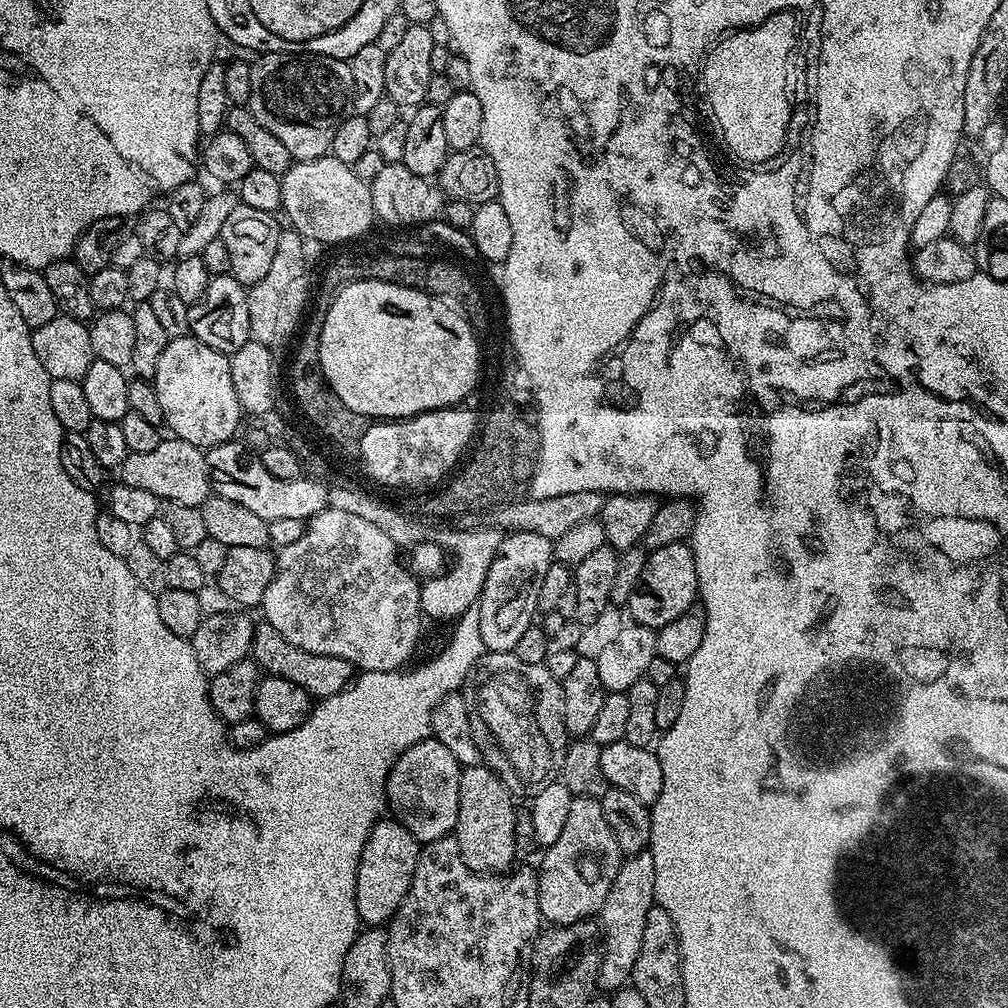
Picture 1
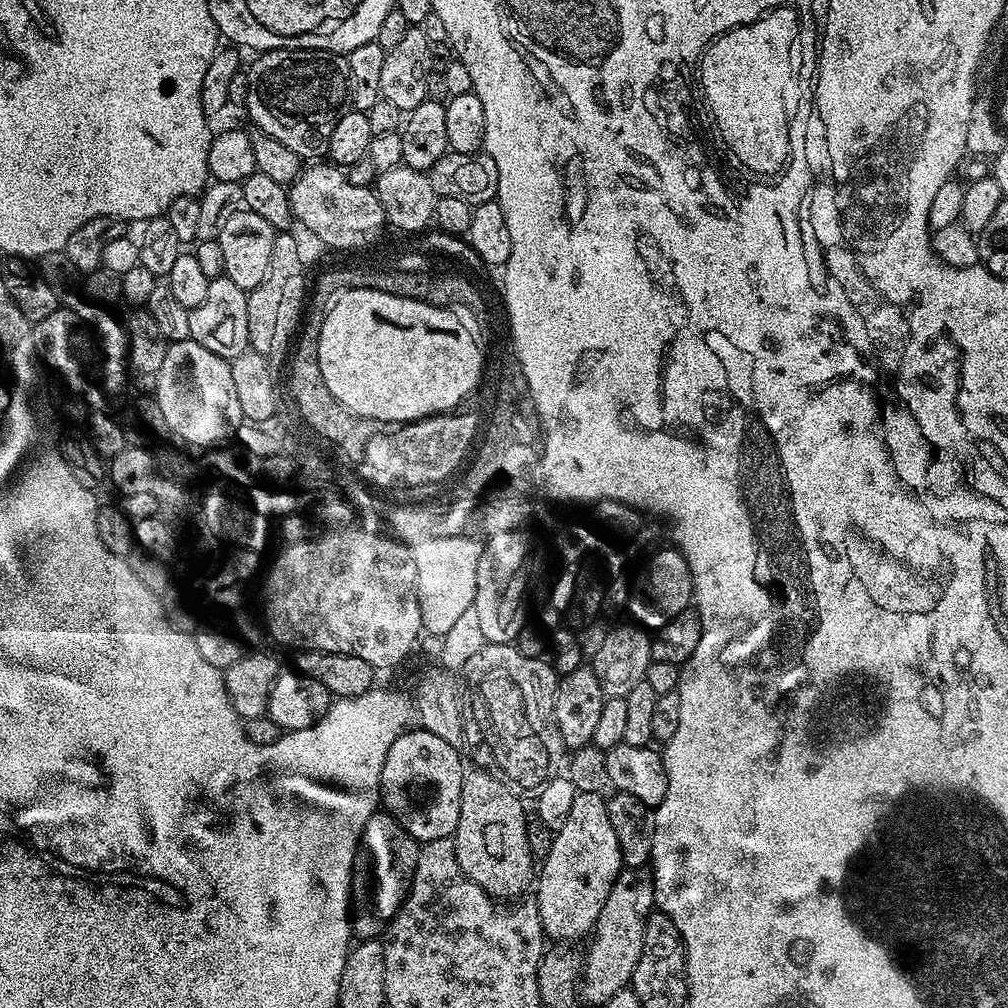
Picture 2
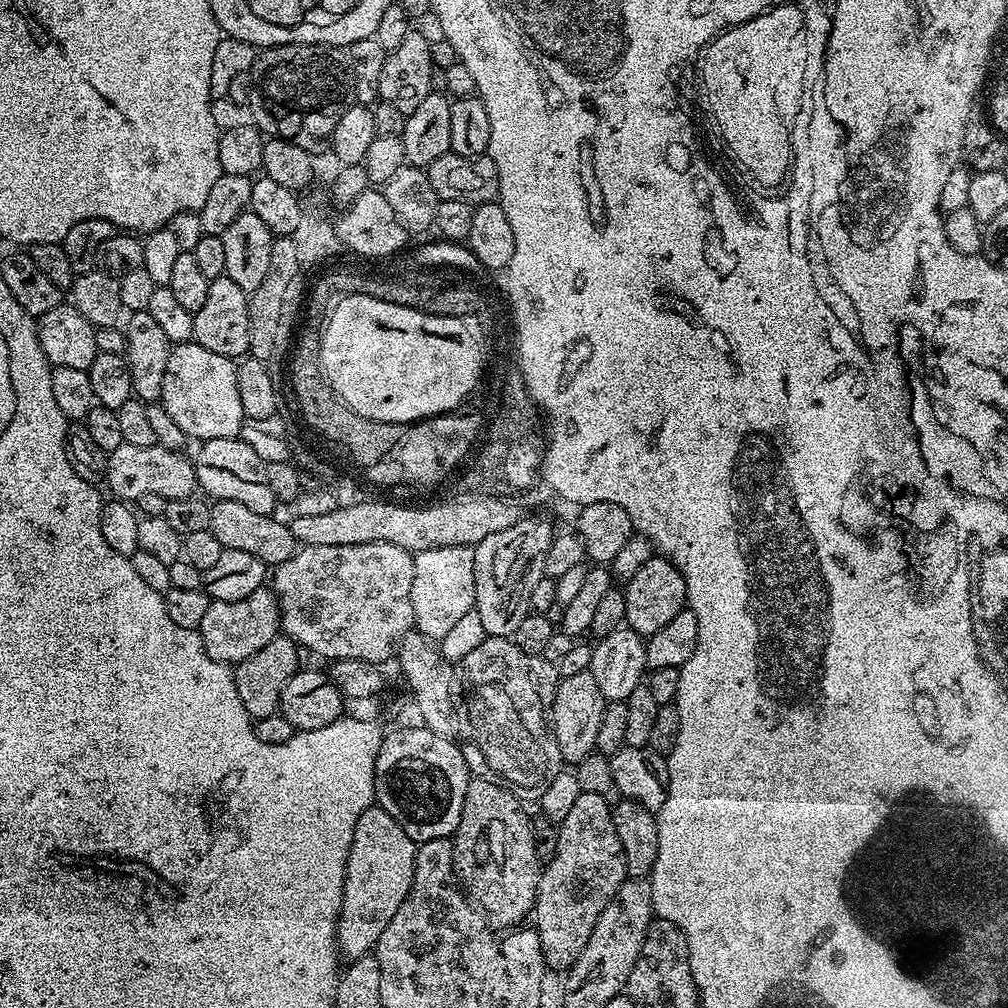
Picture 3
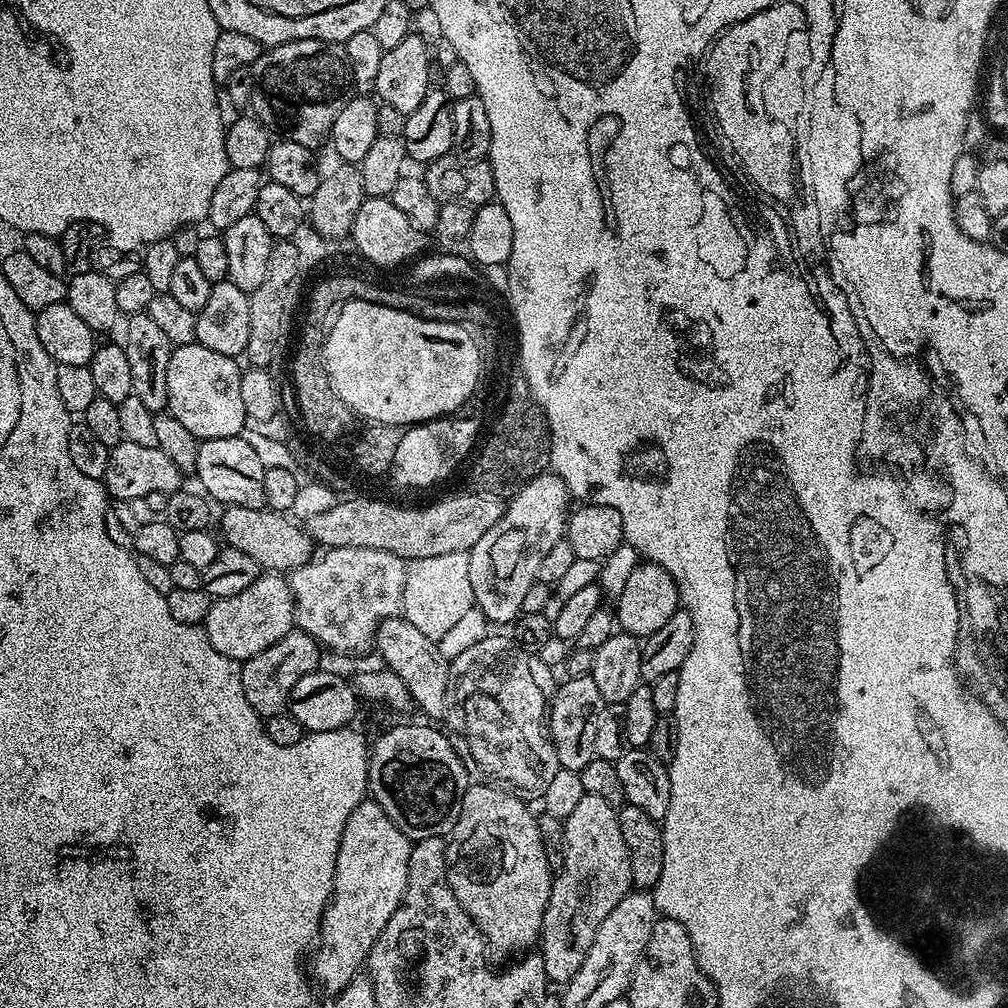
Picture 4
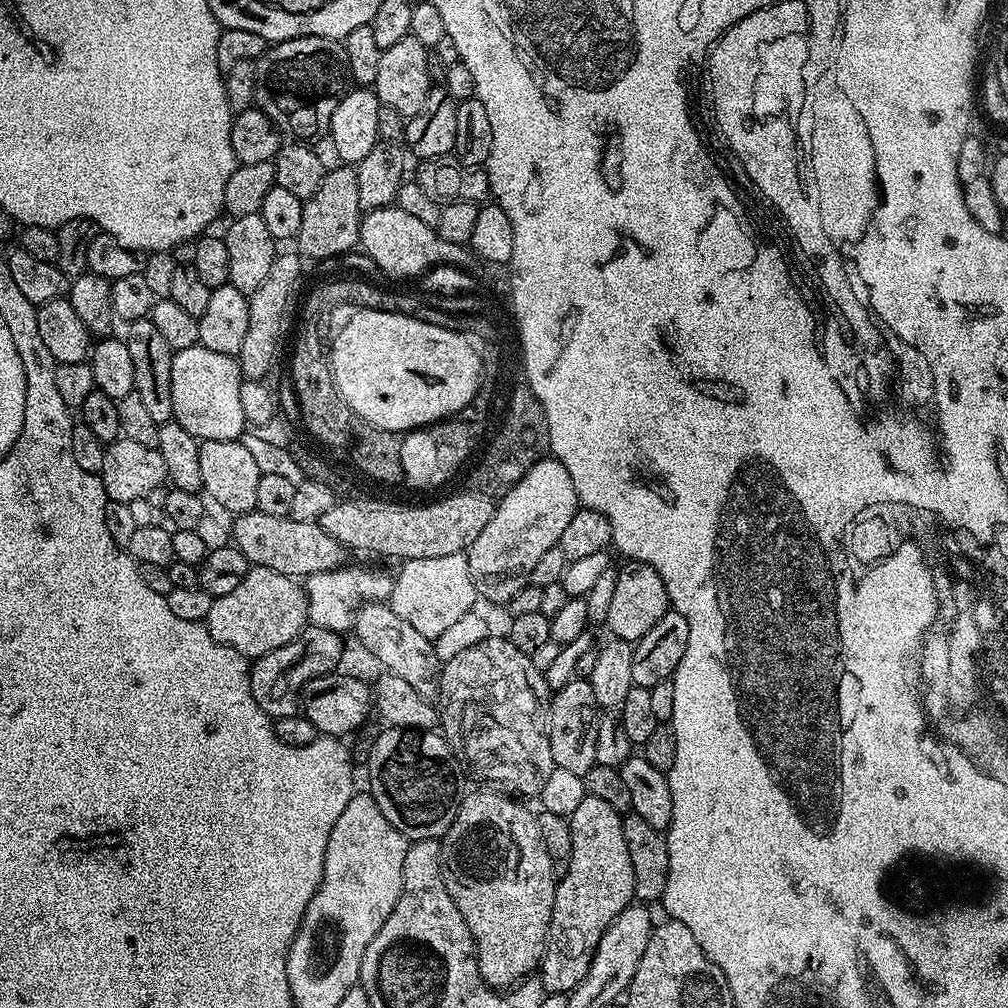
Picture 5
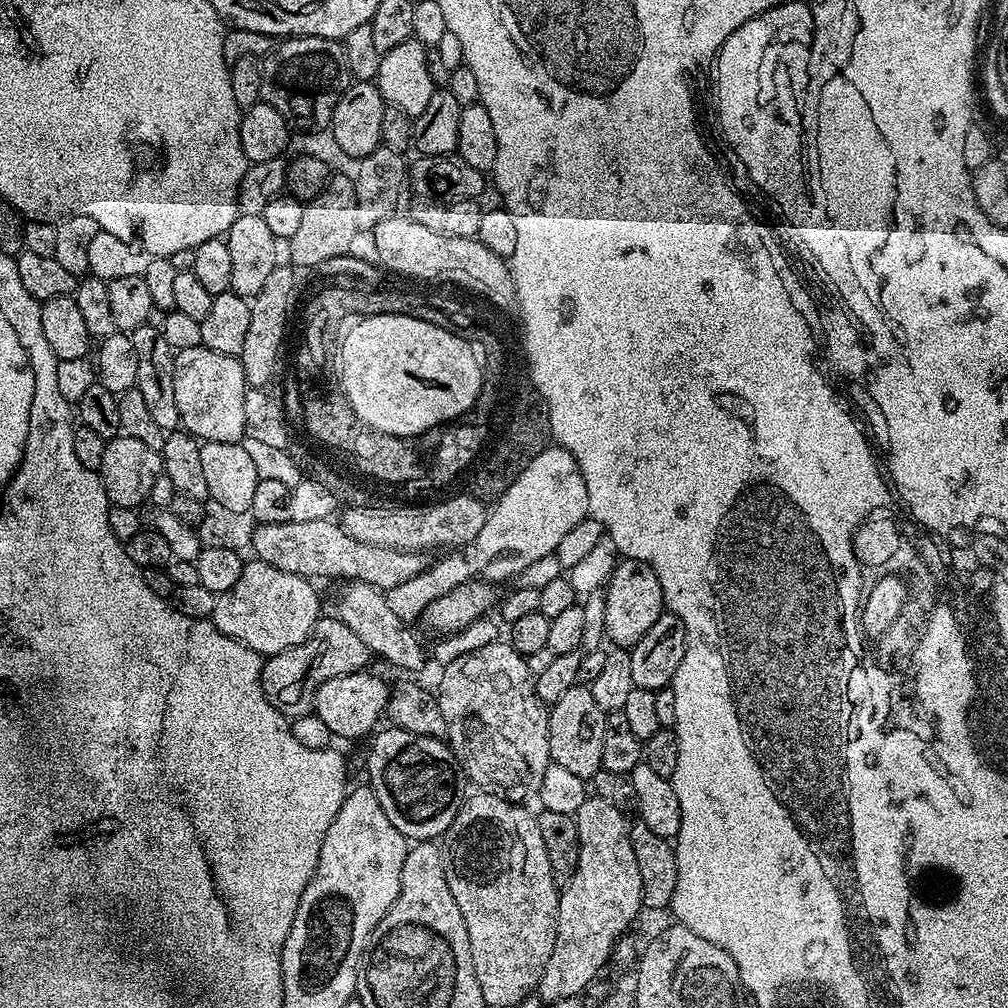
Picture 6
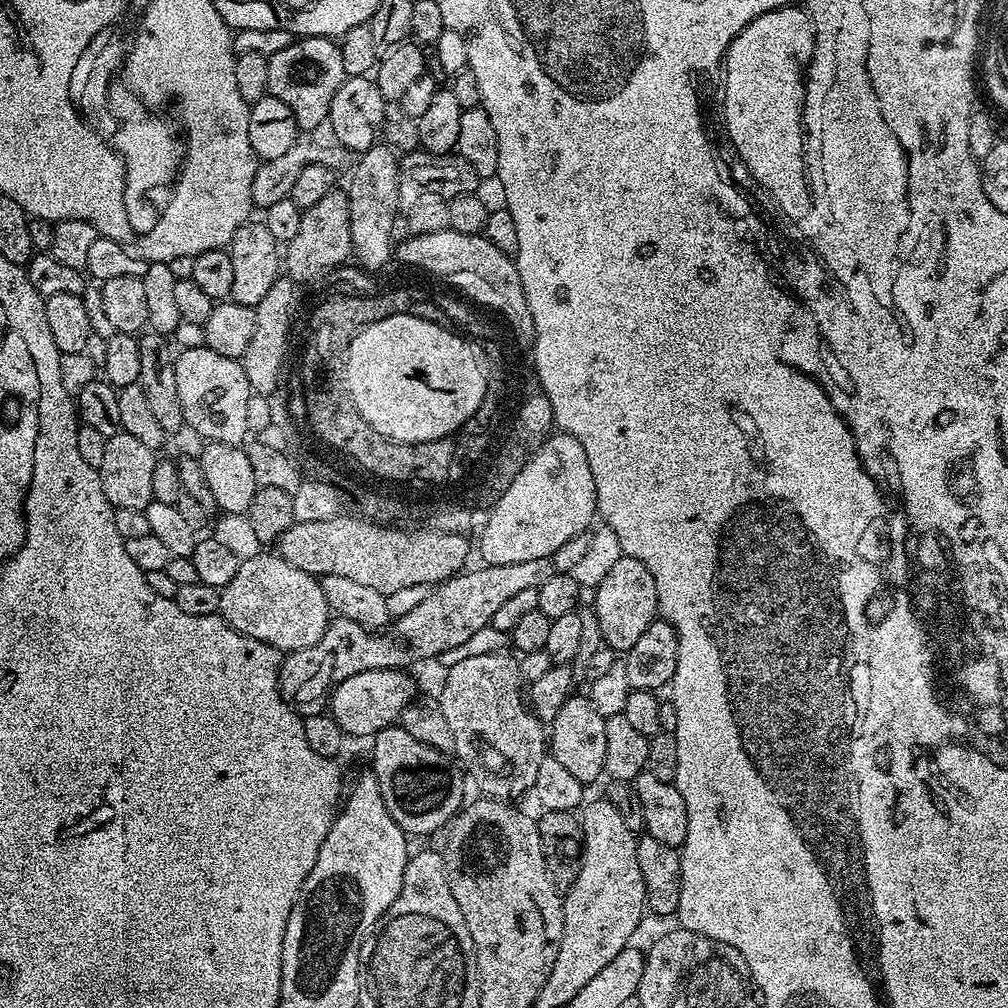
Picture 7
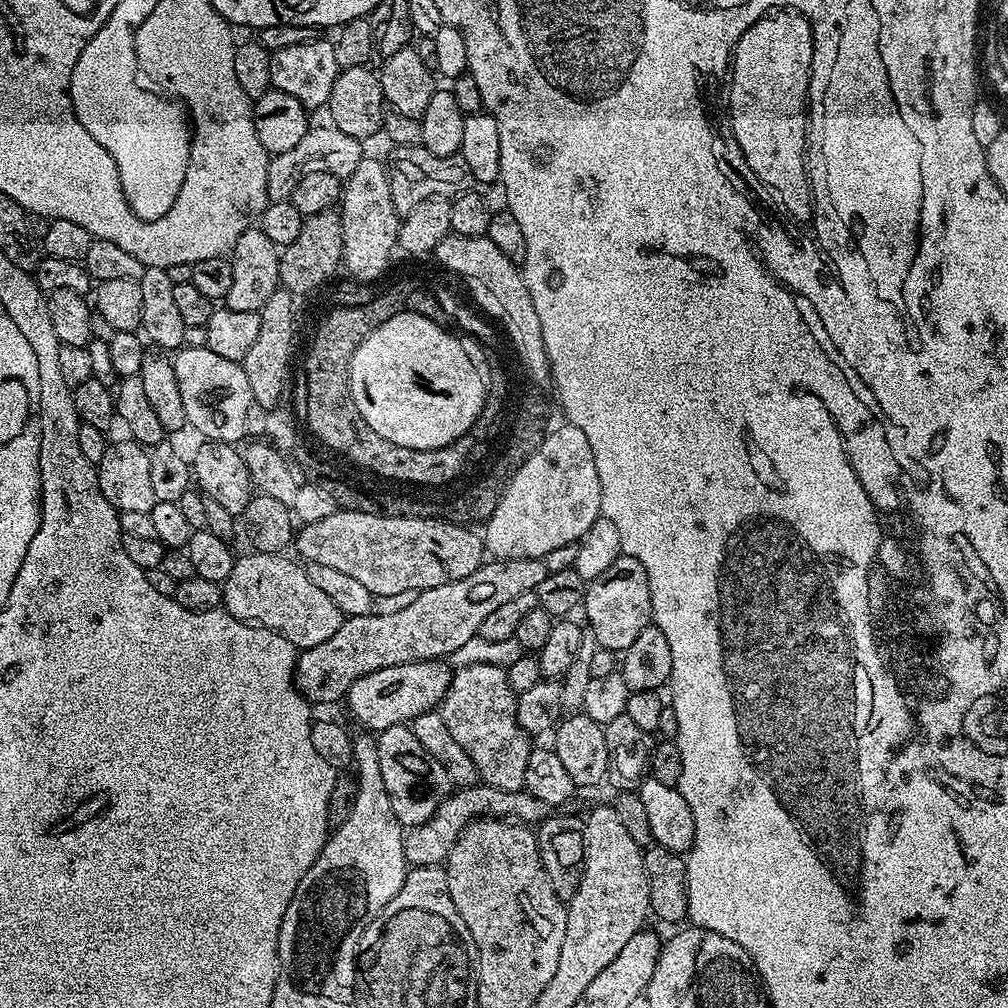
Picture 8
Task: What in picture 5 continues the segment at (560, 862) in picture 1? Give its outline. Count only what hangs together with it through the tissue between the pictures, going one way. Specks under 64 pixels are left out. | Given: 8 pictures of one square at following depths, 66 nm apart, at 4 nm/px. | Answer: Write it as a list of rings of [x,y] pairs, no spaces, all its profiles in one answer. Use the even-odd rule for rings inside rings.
[[[585,794],[578,810],[574,810],[568,820],[568,825],[572,831],[572,853],[563,869],[564,876],[562,872],[556,886],[548,946],[538,965],[538,979],[548,994],[573,992],[578,982],[586,978],[586,970],[590,970],[590,962],[600,939],[608,932],[608,927],[618,918],[618,914],[622,914],[622,910],[634,900],[634,866],[630,866],[630,850],[626,850],[622,814],[614,810],[610,802],[602,802],[602,798]]]

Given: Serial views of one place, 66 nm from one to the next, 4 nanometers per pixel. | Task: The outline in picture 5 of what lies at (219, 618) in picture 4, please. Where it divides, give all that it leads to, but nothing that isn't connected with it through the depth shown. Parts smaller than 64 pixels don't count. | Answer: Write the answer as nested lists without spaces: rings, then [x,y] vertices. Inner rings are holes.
[[[252,566],[230,594],[213,599],[206,623],[215,640],[238,650],[245,658],[255,658],[286,646],[304,631],[309,623],[308,597],[293,577]]]

